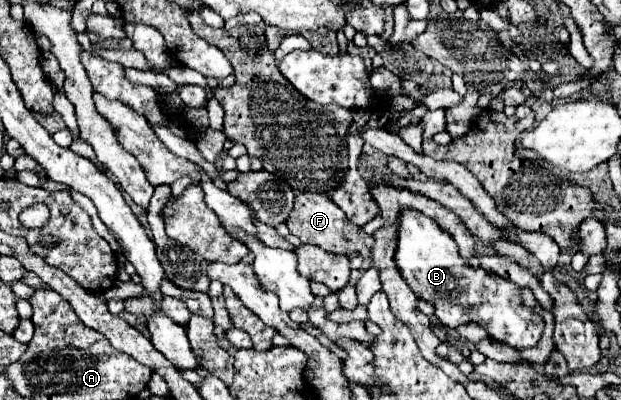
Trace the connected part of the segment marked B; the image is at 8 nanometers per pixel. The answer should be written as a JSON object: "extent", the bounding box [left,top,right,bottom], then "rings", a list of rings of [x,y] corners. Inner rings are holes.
{"extent":[395,209,543,349],"rings":[[[403,209],[399,213],[397,225],[395,263],[399,267],[399,273],[419,299],[435,305],[435,317],[443,325],[457,327],[467,321],[477,321],[491,339],[507,343],[515,349],[533,347],[539,341],[543,319],[535,317],[527,307],[523,307],[519,299],[519,287],[515,283],[463,263],[451,235],[447,235],[433,219],[415,209]],[[467,307],[475,307],[471,315],[465,313]]]}

